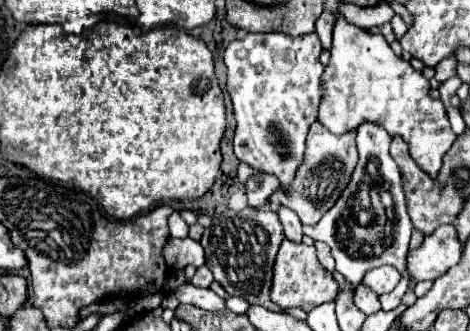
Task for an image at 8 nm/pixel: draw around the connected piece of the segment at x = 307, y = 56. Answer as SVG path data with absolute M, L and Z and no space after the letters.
M246 33L246 37L234 39L224 49L224 65L228 67L226 89L236 117L234 155L252 169L276 175L282 187L292 183L304 157L308 129L316 121L322 95L320 75L324 71L318 61L320 53L322 45L316 33L300 37Z

